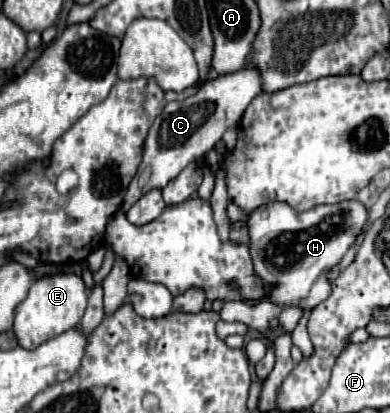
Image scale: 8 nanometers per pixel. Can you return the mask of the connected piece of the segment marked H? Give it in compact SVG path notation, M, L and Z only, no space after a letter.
M358 200L324 204L306 212L296 212L284 202L270 202L252 212L252 216L248 218L250 228L248 248L252 254L252 266L256 270L256 276L260 278L260 282L264 282L264 286L268 286L266 298L272 304L298 306L306 312L324 302L332 294L332 282L328 280L328 272L342 260L348 248L356 242L356 236L362 232L364 224L366 224L366 208Z

